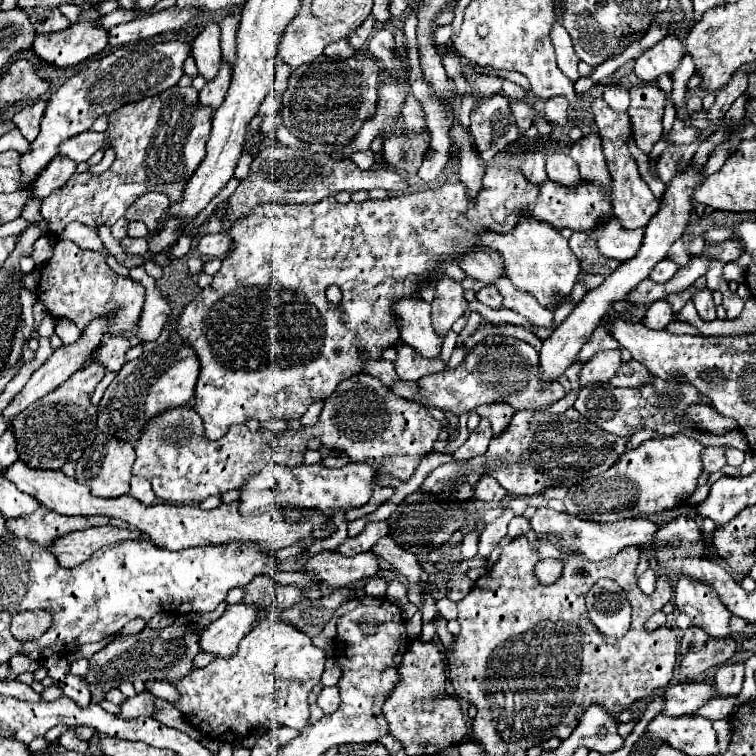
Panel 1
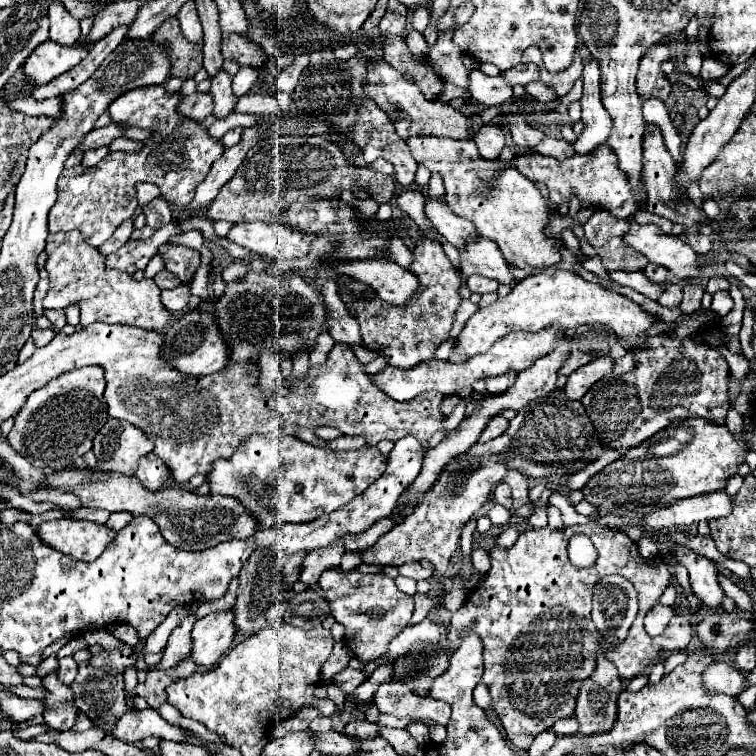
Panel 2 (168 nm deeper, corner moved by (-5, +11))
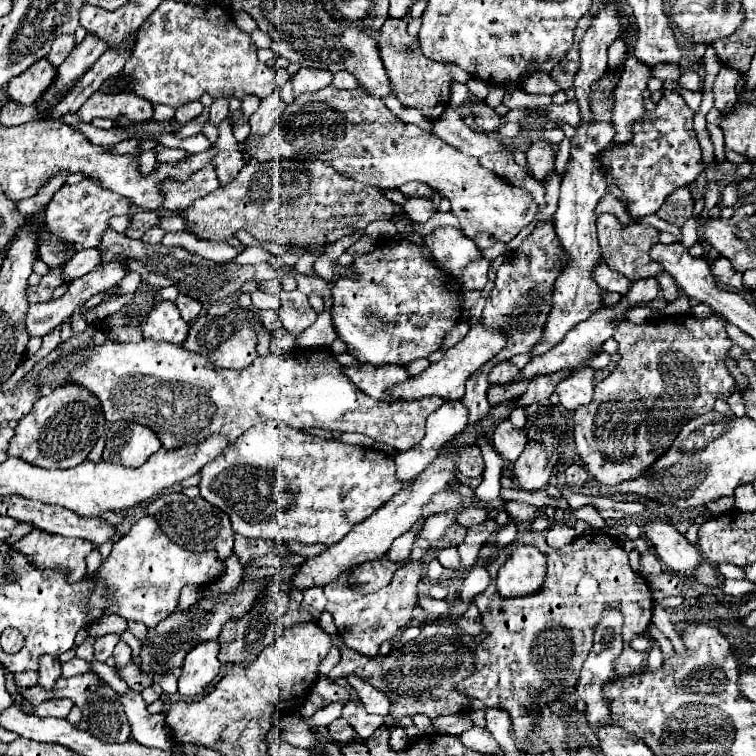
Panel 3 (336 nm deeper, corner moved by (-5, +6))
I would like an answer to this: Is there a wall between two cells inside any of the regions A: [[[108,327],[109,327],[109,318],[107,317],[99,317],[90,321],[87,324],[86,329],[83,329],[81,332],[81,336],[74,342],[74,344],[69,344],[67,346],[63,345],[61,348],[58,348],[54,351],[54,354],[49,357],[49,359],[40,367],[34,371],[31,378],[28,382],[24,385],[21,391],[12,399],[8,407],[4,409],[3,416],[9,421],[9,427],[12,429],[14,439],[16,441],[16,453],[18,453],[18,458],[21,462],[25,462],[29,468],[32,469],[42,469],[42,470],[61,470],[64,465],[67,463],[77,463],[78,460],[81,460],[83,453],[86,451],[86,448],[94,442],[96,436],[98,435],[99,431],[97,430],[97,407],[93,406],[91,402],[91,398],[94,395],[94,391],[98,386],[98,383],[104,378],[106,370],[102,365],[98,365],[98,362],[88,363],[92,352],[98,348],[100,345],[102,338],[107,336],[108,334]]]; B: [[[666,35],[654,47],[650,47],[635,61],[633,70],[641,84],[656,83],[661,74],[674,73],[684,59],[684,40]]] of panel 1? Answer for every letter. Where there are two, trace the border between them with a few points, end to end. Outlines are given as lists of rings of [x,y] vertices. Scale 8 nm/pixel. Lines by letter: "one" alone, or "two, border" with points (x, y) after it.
A: two, border (88, 363), (77, 369), (62, 383), (30, 403), (9, 421)
B: one

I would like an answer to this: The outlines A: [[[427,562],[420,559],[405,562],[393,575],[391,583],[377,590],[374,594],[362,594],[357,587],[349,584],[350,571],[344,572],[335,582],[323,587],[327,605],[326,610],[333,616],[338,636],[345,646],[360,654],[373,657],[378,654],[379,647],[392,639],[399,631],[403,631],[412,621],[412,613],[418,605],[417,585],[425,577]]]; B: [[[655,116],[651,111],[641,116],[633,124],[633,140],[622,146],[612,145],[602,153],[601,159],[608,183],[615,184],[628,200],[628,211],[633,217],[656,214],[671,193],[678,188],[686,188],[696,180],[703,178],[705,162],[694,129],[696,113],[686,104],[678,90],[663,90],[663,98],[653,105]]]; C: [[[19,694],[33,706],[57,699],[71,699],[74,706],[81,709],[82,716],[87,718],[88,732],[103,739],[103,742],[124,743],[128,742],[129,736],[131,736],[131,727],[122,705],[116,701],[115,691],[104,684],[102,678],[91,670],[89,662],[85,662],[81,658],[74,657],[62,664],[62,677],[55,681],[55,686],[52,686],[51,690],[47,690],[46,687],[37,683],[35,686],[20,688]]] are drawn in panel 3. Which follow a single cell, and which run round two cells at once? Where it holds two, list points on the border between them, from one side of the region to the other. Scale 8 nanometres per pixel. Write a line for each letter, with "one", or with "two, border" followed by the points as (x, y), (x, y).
A: one
B: one
C: two, border (93, 672), (88, 671), (62, 677)

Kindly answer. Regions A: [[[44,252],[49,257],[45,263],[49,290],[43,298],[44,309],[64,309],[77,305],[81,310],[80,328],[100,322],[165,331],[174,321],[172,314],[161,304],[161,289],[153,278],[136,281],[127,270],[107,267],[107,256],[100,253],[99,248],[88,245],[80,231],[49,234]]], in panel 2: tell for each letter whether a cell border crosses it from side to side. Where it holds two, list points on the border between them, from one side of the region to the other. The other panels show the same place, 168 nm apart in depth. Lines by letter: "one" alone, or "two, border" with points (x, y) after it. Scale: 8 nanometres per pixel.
A: one

